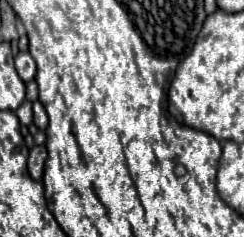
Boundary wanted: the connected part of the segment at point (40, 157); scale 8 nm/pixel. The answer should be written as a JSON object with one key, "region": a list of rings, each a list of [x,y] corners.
{"region":[[[36,145],[36,147],[30,151],[30,157],[28,157],[28,171],[30,171],[32,179],[42,181],[46,157],[48,157],[48,153],[46,153],[46,147],[44,147],[44,145]]]}

